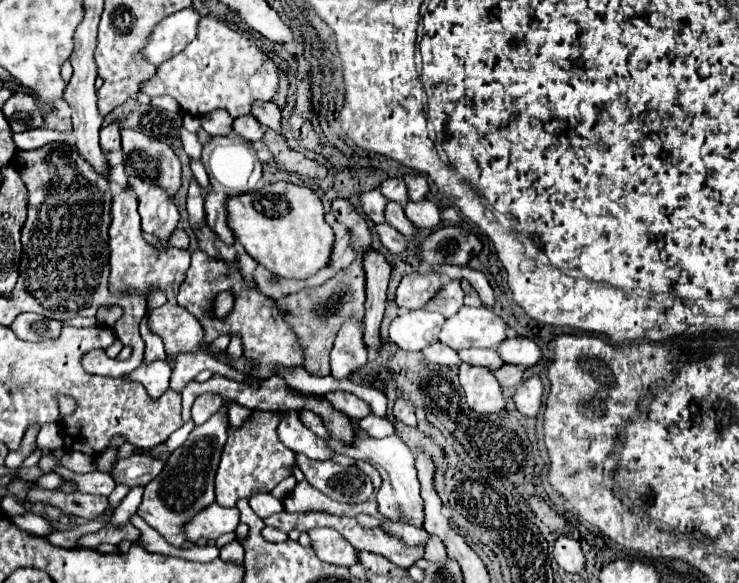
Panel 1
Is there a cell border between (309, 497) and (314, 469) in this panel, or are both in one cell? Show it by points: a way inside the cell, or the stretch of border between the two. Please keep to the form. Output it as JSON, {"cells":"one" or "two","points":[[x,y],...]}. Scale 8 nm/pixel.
{"cells":"two","points":[[305,481],[308,481],[316,490],[323,492],[336,502],[359,504],[374,498]]}

